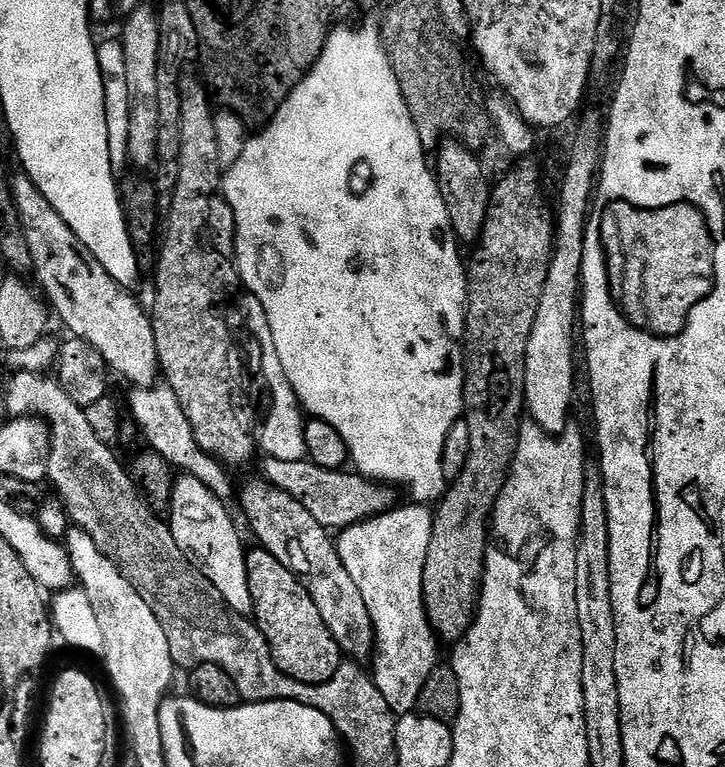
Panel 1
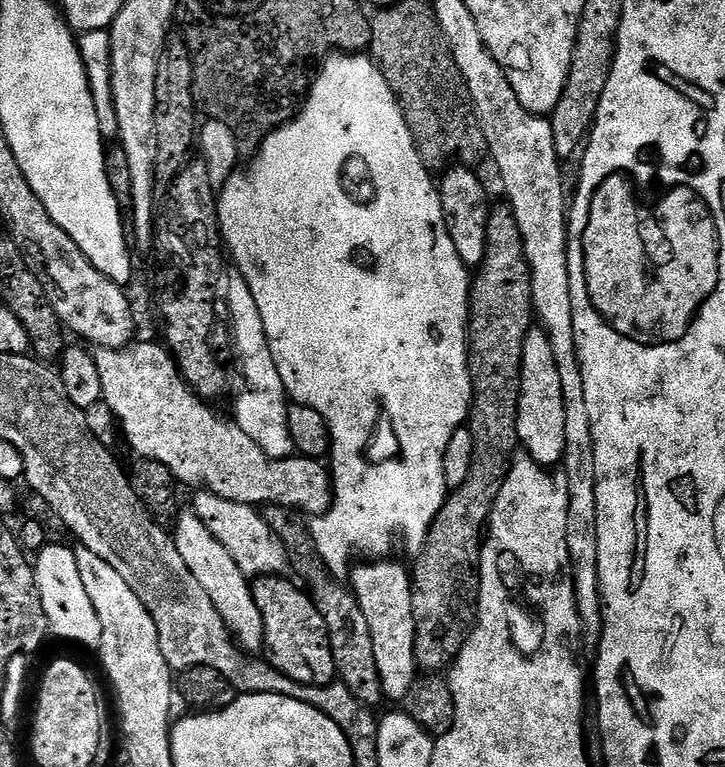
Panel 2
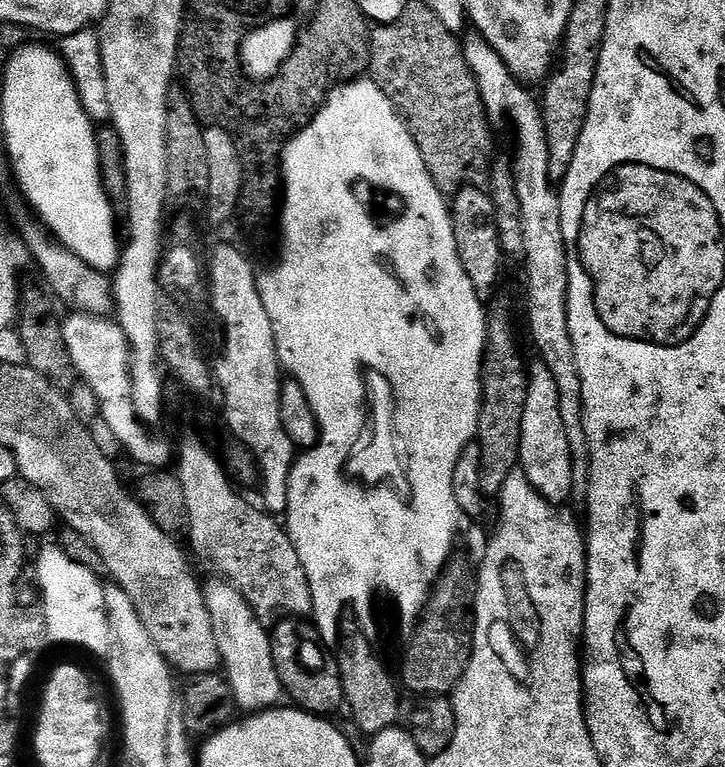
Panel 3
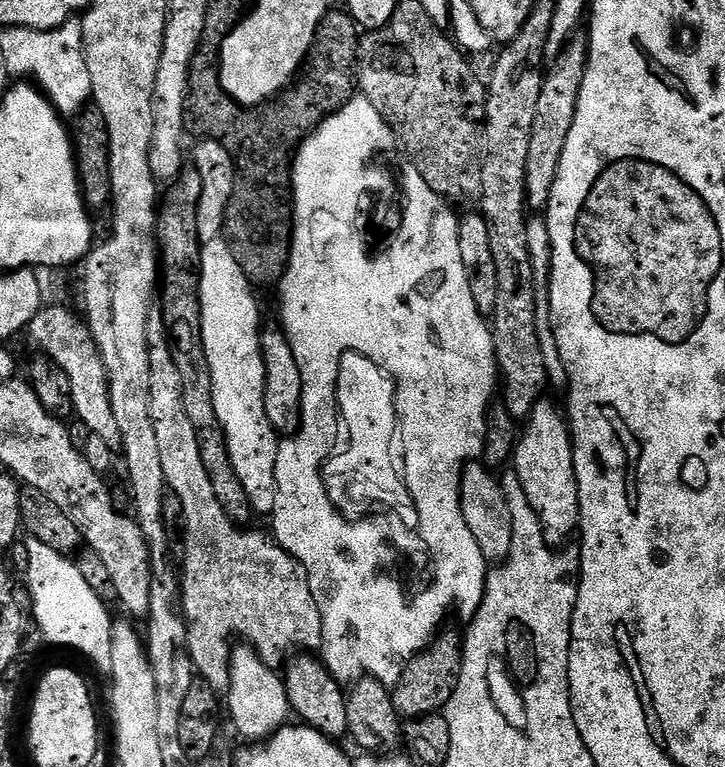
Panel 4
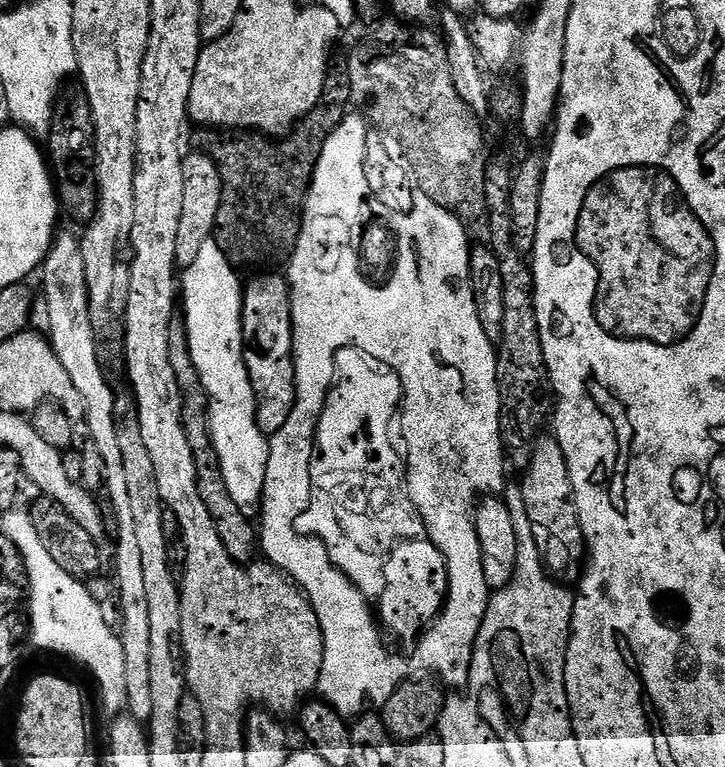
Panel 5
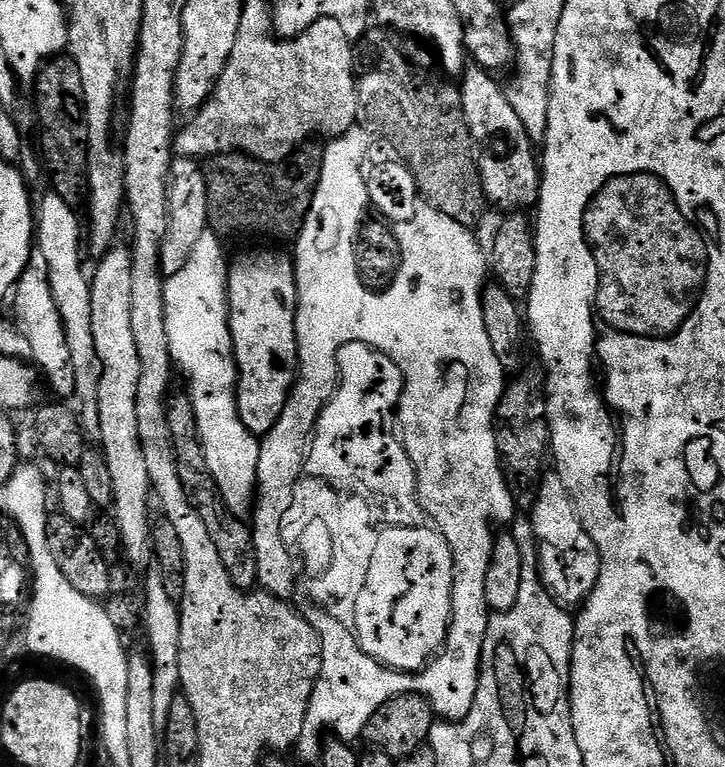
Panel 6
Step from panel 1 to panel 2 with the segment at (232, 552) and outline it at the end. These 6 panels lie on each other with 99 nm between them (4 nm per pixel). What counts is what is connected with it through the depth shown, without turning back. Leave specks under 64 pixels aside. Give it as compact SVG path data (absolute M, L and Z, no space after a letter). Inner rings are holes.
M188 510L188 513L181 515L174 525L174 539L178 546L178 554L190 566L190 574L202 582L202 590L210 594L218 614L222 614L224 625L232 639L245 653L261 651L264 648L264 619L260 603L256 601L256 594L249 577L230 558L230 550L222 547L210 534L210 530L197 518L195 511Z

